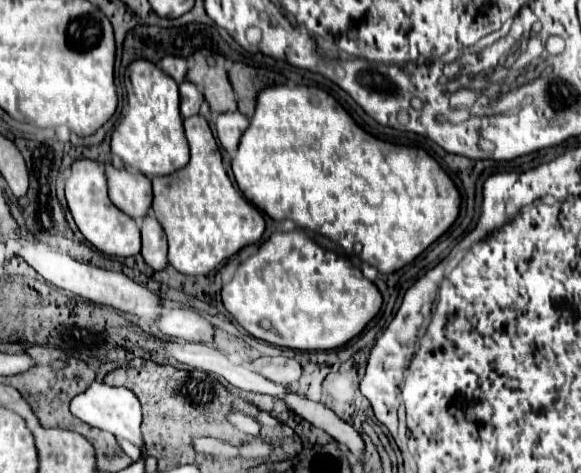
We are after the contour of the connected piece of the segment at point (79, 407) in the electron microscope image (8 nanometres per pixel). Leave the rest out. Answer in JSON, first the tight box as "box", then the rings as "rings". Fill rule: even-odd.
{"box":[71,381,145,451],"rings":[[[93,381],[87,391],[79,393],[77,397],[73,397],[71,413],[77,419],[85,421],[87,425],[103,429],[103,431],[109,431],[109,433],[113,433],[119,439],[127,439],[127,441],[139,445],[141,451],[145,451],[143,439],[141,439],[141,429],[139,429],[141,427],[141,405],[139,405],[139,399],[135,397],[133,391],[129,391],[125,387],[111,387],[107,383]]]}

